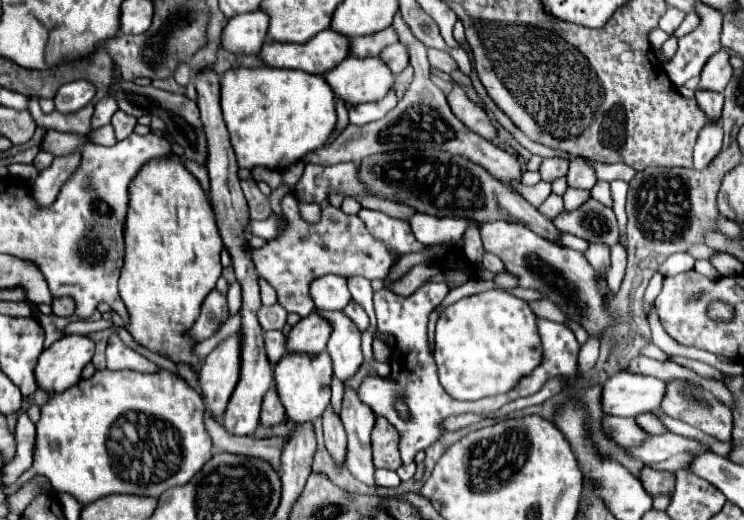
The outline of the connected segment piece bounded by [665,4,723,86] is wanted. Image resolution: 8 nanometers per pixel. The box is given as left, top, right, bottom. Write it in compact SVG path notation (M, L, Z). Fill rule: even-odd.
M705 4L697 6L695 10L701 18L701 26L691 34L679 38L679 48L671 58L671 62L665 66L675 86L683 86L689 78L699 76L705 62L721 48L719 36L723 14Z

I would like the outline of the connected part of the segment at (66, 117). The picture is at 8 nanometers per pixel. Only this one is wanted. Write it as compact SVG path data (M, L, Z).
M31 98L29 104L29 112L33 116L33 120L37 122L37 126L45 126L45 128L53 128L59 132L75 132L75 134L87 134L91 130L91 118L93 118L93 104L89 102L87 106L83 106L81 110L73 112L73 114L61 114L59 112L51 112L51 114L43 114L39 108L37 98Z

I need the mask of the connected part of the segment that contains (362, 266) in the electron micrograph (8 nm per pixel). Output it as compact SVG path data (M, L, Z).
M291 194L281 198L281 210L289 220L287 232L275 240L269 240L263 248L253 250L251 254L259 276L275 288L279 304L287 312L301 316L313 312L315 304L311 302L309 286L315 278L321 278L325 274L341 274L343 278L363 276L367 280L385 280L389 268L397 262L397 258L367 232L365 224L357 216L349 216L333 208L331 204L323 208L323 218L319 224L301 220L297 202Z

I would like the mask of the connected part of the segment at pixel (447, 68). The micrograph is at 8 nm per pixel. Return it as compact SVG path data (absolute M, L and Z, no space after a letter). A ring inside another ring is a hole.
M431 48L431 50L429 50L429 62L431 62L431 66L435 66L435 68L447 72L447 74L459 70L459 66L457 66L457 62L451 58L451 54L449 54L449 52L443 52L443 50Z

